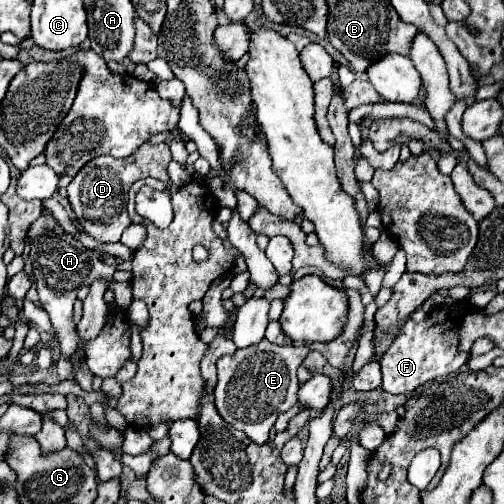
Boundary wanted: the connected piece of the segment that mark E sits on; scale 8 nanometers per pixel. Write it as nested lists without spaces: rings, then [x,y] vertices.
[[[262,338],[258,344],[222,356],[218,366],[218,384],[214,388],[216,410],[222,420],[236,430],[242,430],[252,442],[264,444],[278,414],[298,404],[298,378],[296,370],[306,358],[310,348],[278,346]]]

